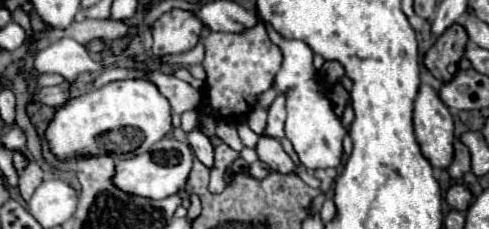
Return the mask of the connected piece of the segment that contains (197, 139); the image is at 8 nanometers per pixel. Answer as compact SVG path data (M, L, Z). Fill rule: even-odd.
M193 129L193 133L187 133L187 139L189 139L189 145L191 145L193 153L197 155L197 159L203 165L213 167L213 145L211 145L209 137L203 135L199 129Z

